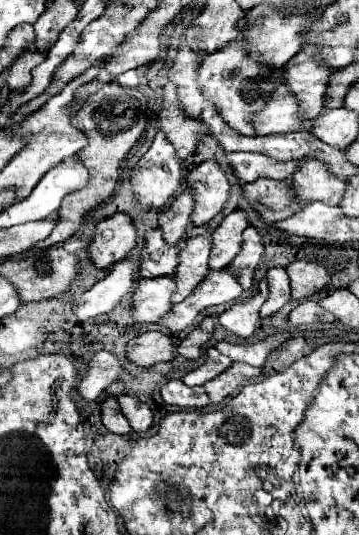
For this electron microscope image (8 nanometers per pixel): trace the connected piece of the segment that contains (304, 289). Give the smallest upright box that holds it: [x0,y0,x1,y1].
[287,260,329,300]

